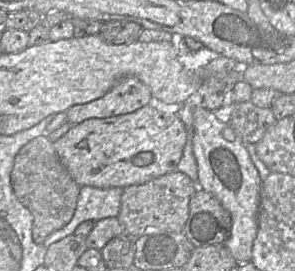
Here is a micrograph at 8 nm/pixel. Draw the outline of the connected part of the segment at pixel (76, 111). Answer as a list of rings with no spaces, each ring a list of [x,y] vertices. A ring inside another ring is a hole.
[[[134,76],[119,78],[101,98],[71,106],[65,113],[73,125],[92,118],[107,118],[132,113],[152,98],[150,88]]]

